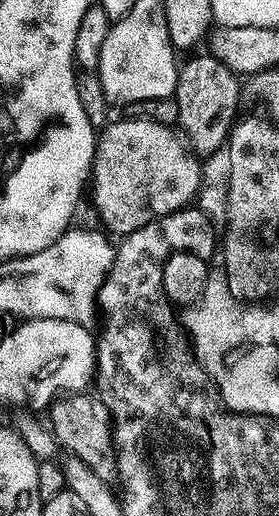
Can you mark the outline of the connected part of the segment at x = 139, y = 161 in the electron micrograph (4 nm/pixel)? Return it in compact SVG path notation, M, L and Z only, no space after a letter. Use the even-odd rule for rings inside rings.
M121 118L101 128L92 168L94 205L102 218L101 226L117 237L131 235L153 219L191 206L202 187L199 156L183 142L177 130L147 119Z

